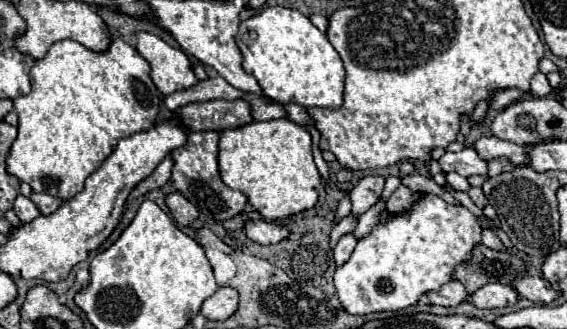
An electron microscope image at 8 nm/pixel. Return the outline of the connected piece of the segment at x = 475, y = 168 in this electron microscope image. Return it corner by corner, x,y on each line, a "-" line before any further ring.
465,147
463,151
457,151
457,153
445,151
439,157
439,165
441,165
441,169
445,173
455,171
455,173
459,173
463,177
487,175
487,161
483,161
471,147

